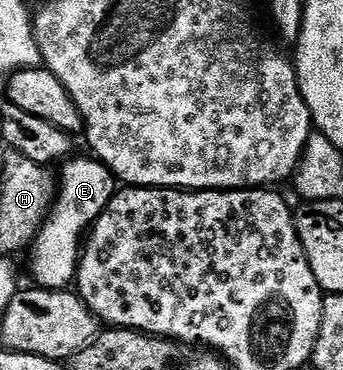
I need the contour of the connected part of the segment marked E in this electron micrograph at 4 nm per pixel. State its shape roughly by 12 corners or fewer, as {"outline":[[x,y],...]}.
{"outline":[[70,160],[32,245],[39,288],[75,283],[84,237],[116,194],[101,160]]}

